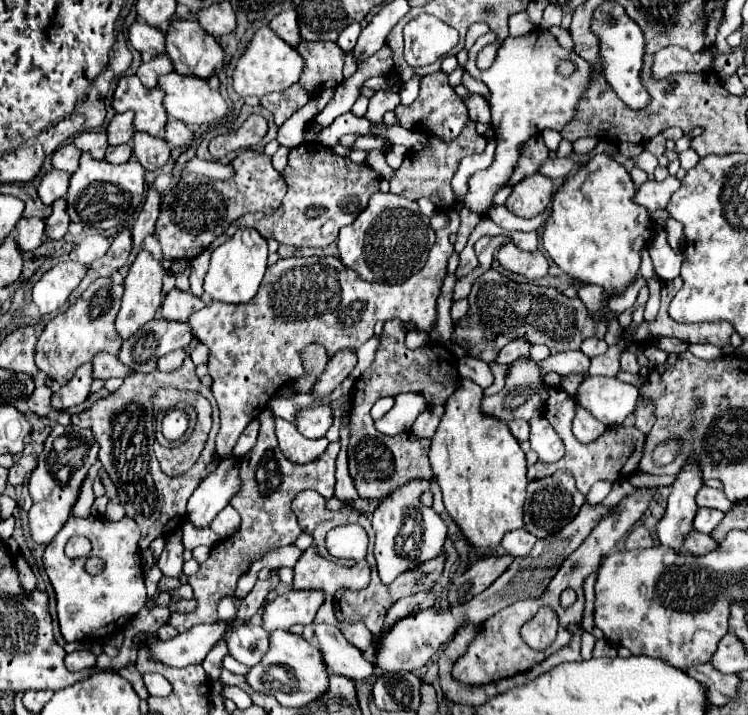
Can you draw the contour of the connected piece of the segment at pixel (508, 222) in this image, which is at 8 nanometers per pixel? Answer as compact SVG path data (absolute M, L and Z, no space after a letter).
M497 205L497 207L491 207L487 211L487 215L503 229L509 229L509 231L531 231L531 229L539 229L543 225L543 219L521 219L521 217L515 217L505 205Z

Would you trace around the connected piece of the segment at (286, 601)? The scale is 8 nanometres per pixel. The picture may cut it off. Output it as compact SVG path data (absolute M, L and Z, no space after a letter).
M287 591L263 605L261 623L267 631L289 629L295 623L309 625L321 603L321 591Z

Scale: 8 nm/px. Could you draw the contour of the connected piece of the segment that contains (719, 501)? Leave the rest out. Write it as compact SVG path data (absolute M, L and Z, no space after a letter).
M701 487L697 493L697 505L699 507L711 507L711 509L719 509L723 513L727 513L731 509L731 501L727 499L727 495L721 489L711 489L711 487Z

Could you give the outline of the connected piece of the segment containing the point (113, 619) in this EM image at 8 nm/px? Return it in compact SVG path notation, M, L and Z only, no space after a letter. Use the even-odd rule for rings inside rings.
M69 517L63 529L55 535L55 539L47 545L43 555L43 565L49 575L49 581L57 595L57 617L61 635L65 641L85 641L107 637L125 627L129 619L133 619L147 601L143 563L139 551L139 527L133 519L123 517L121 521L107 521L101 517ZM73 535L85 535L93 549L91 557L99 557L105 563L105 569L99 575L91 575L85 571L85 557L71 559L65 555L65 543Z

